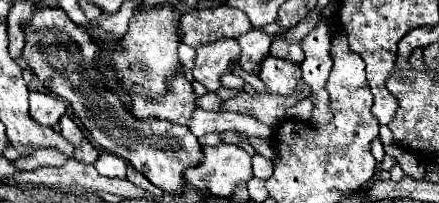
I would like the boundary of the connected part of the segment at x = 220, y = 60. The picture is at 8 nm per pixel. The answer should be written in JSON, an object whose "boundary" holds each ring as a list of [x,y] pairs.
{"boundary":[[[222,37],[210,43],[204,43],[196,49],[196,61],[192,75],[196,81],[206,85],[208,91],[220,87],[220,75],[230,71],[230,63],[238,61],[238,45],[234,39]]]}

